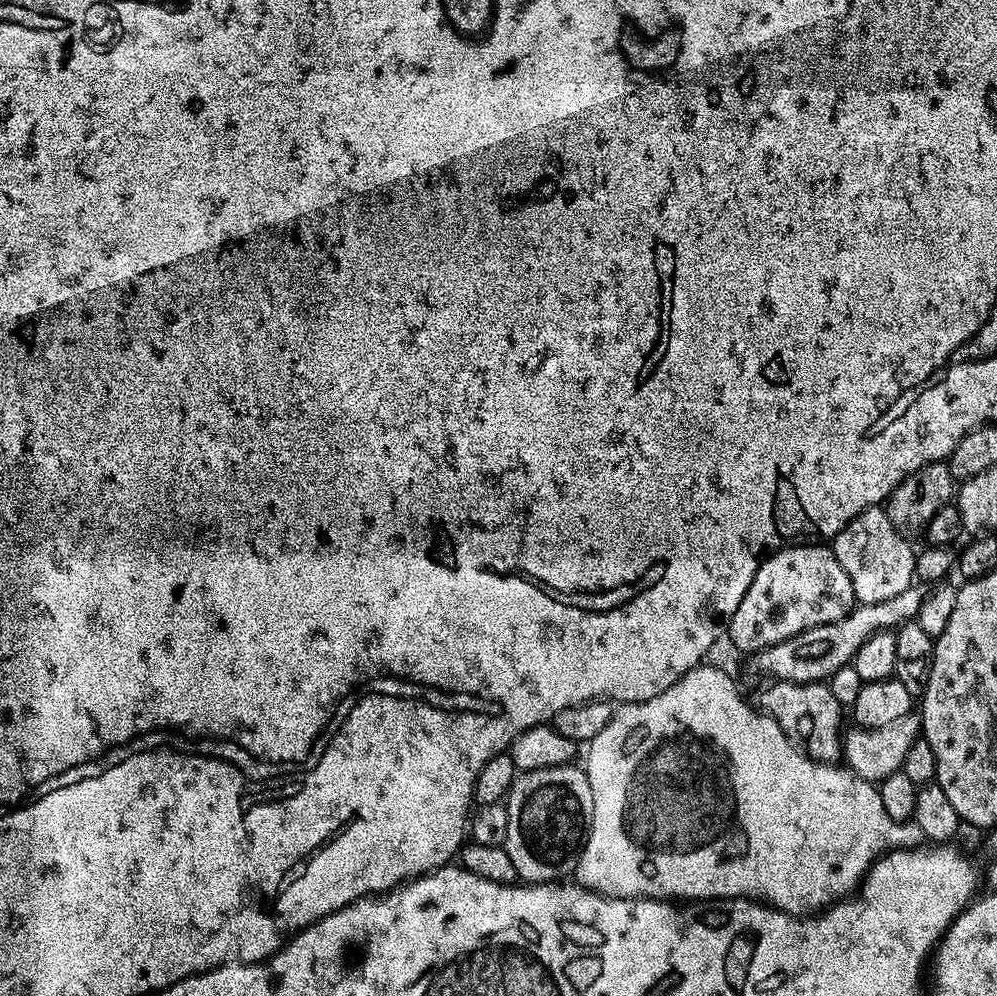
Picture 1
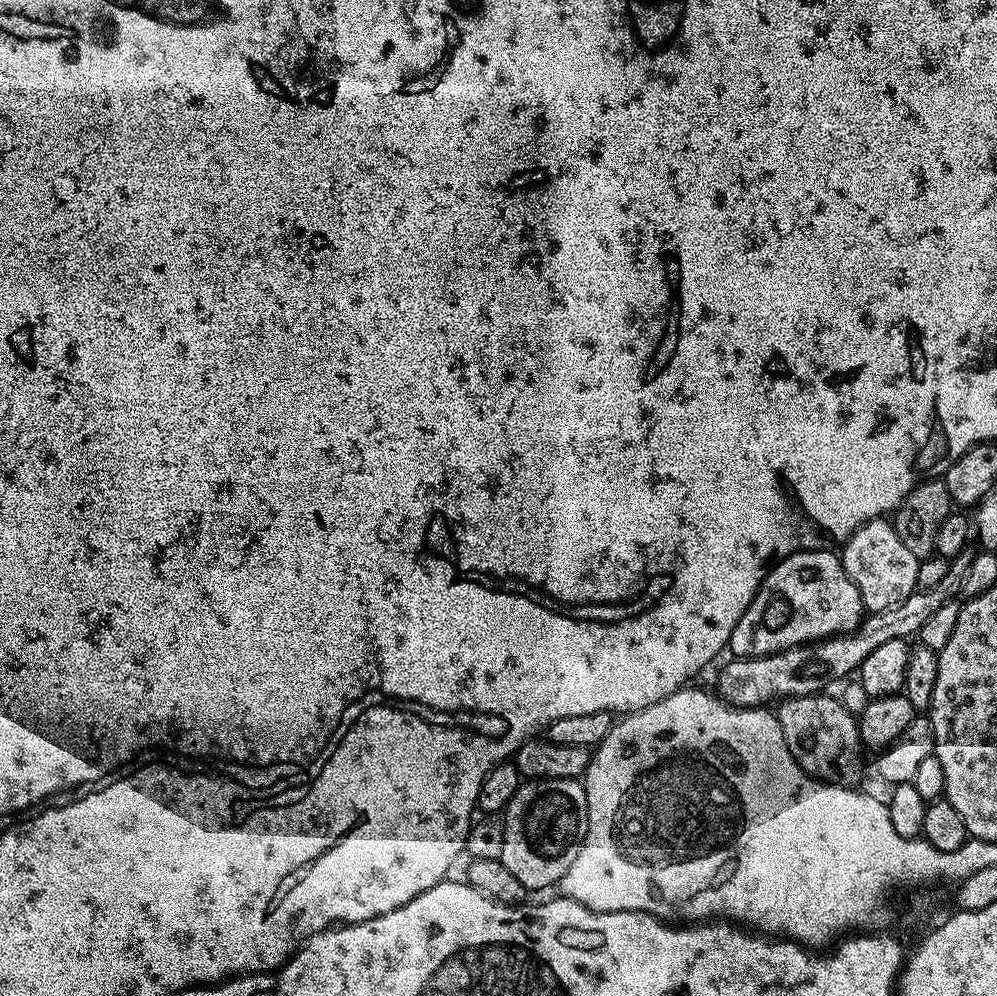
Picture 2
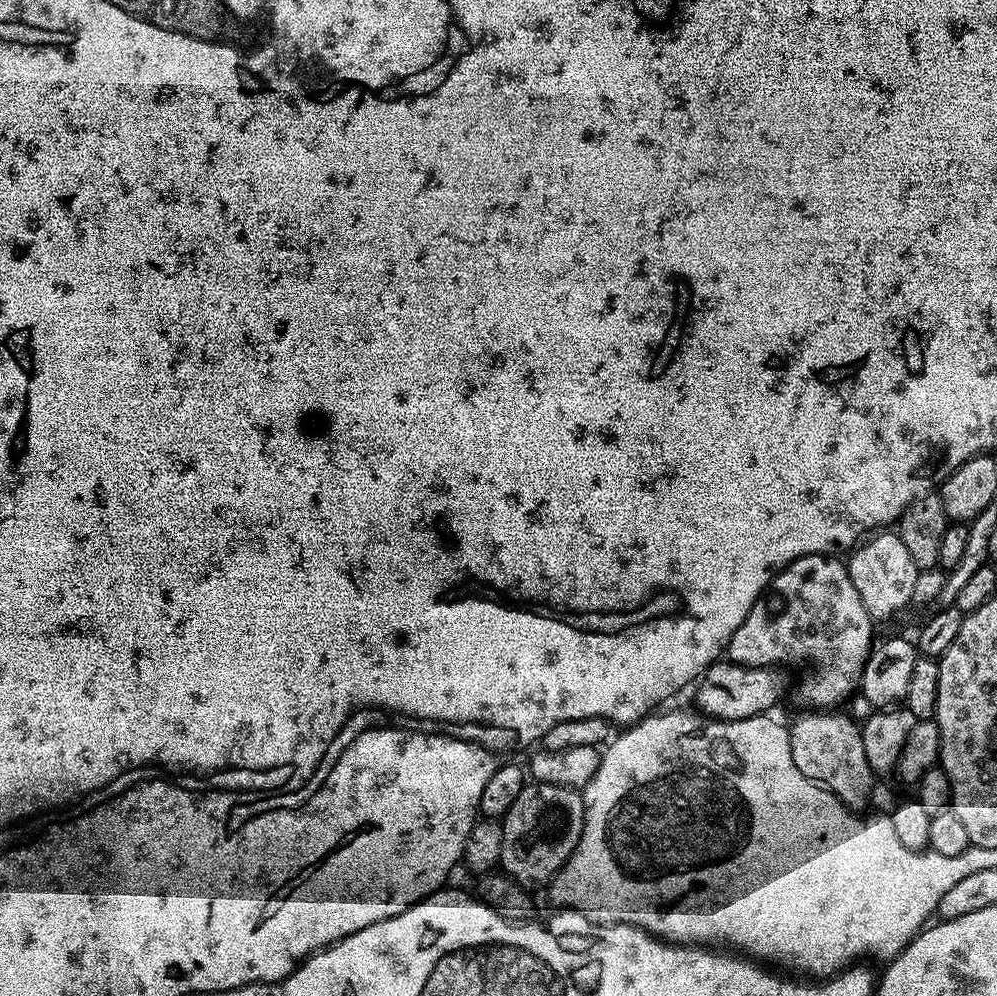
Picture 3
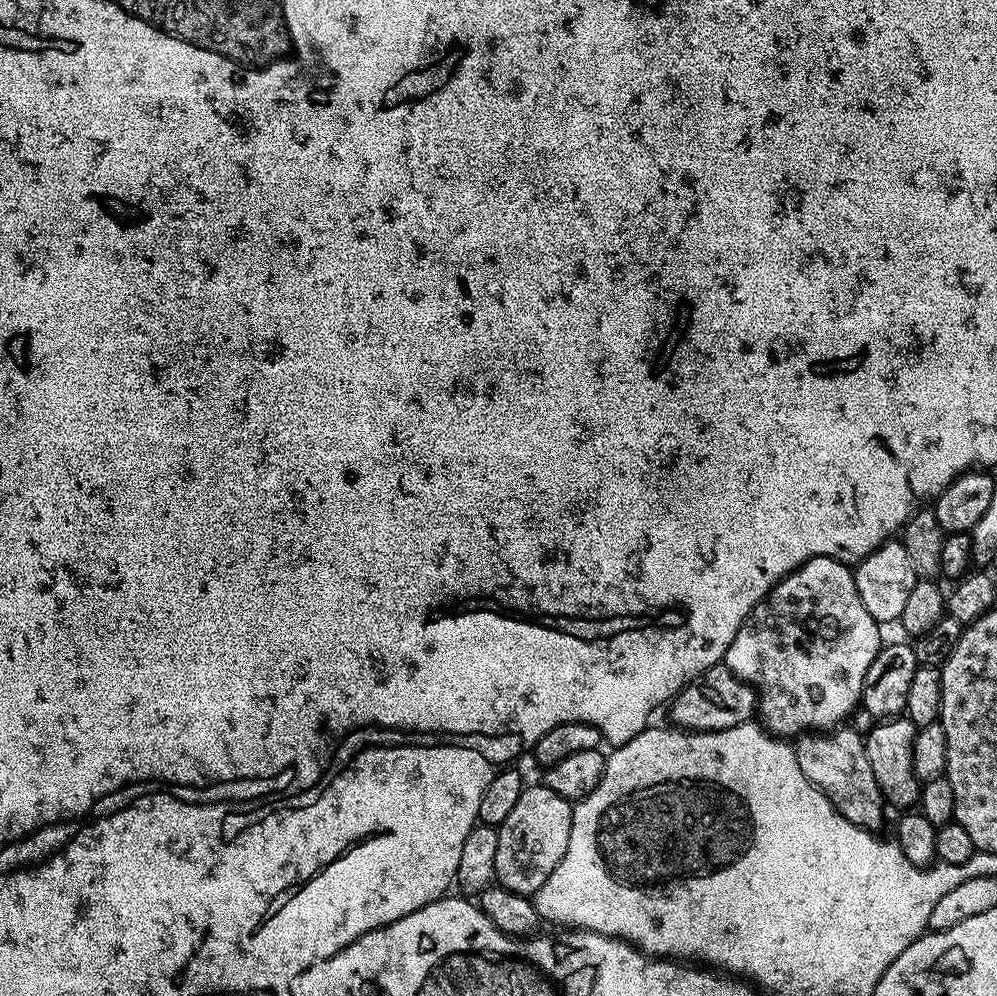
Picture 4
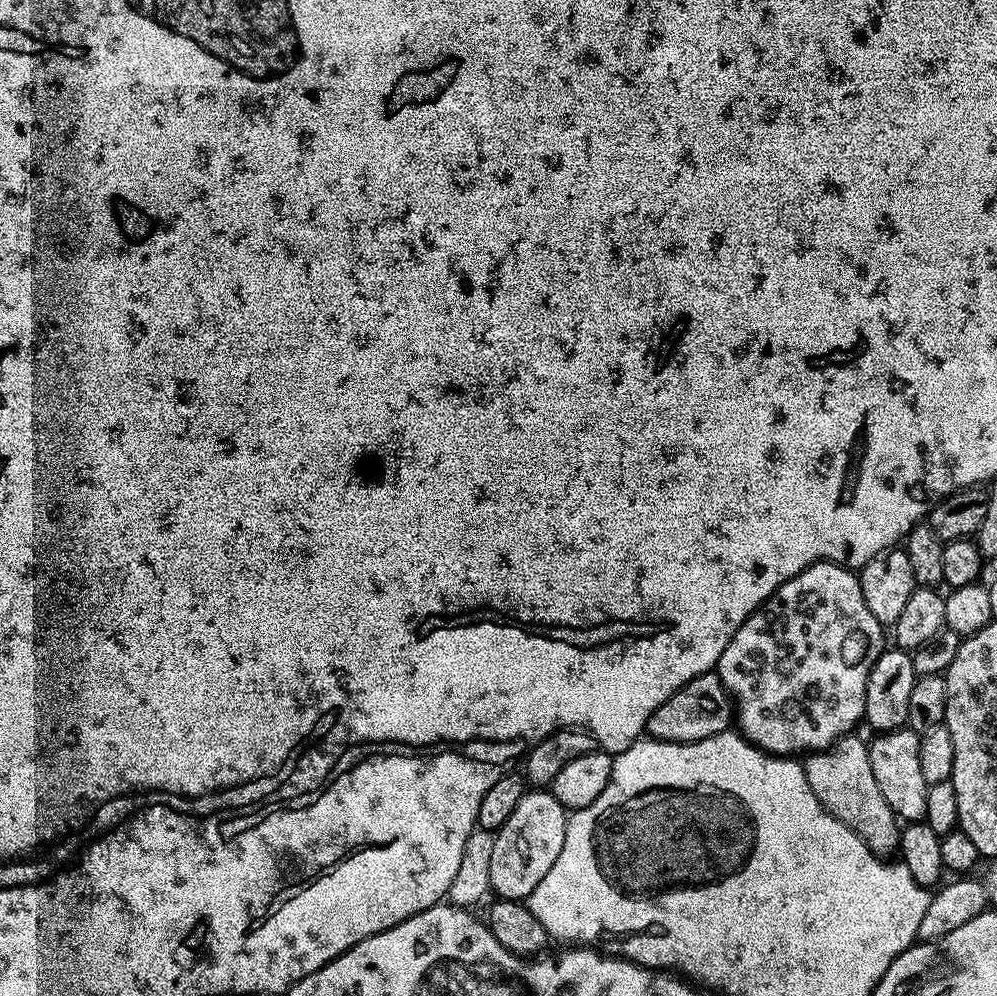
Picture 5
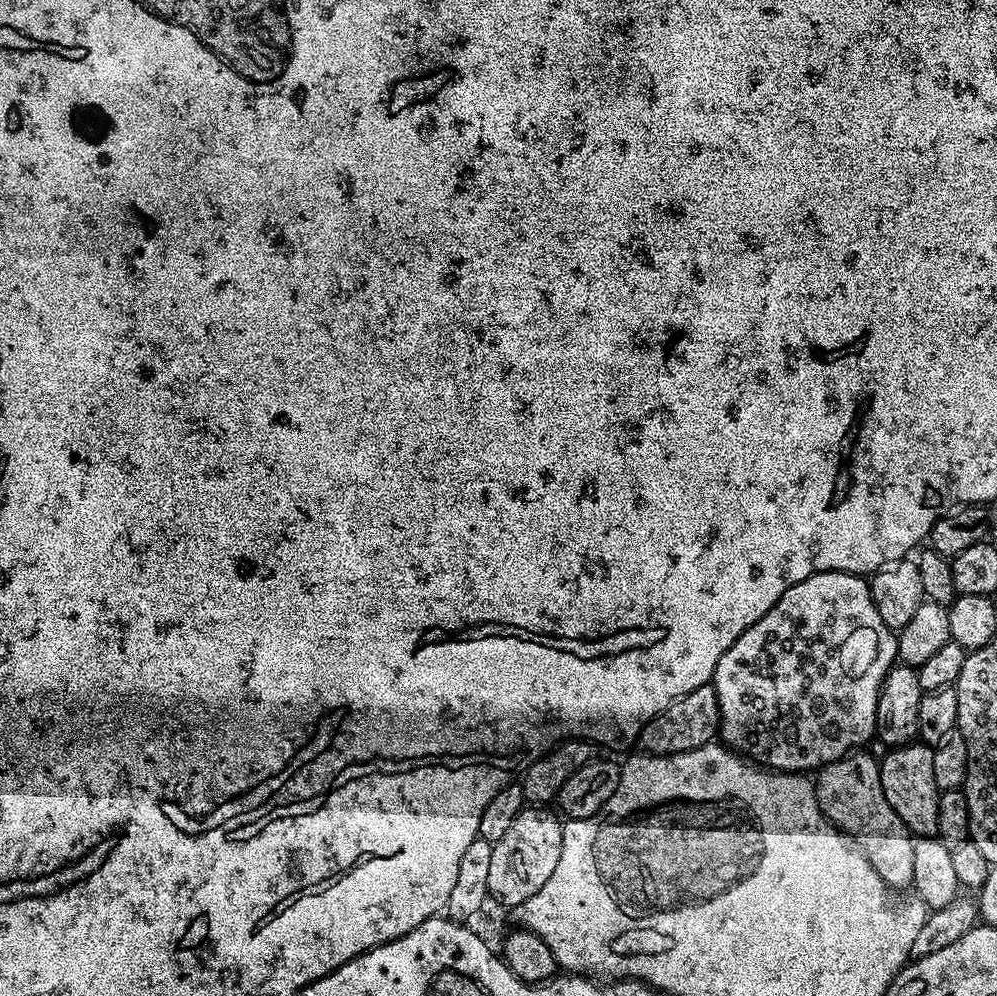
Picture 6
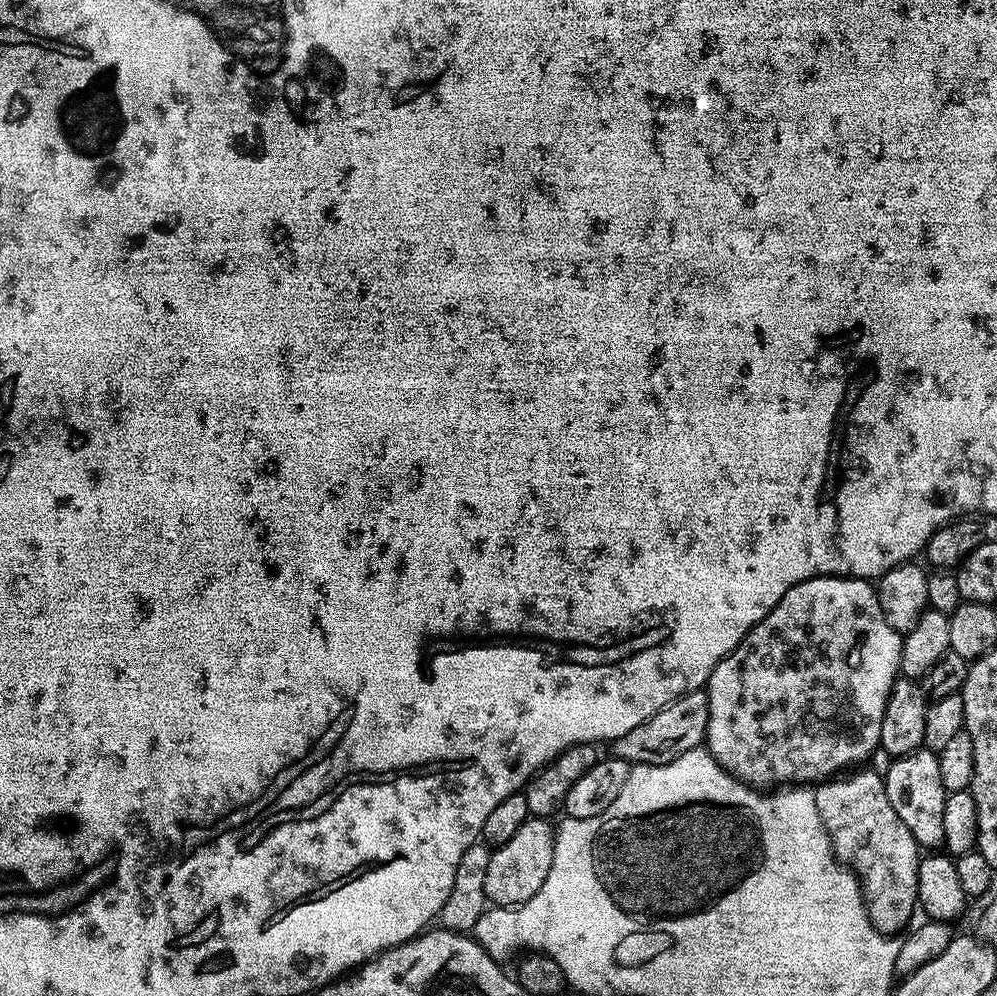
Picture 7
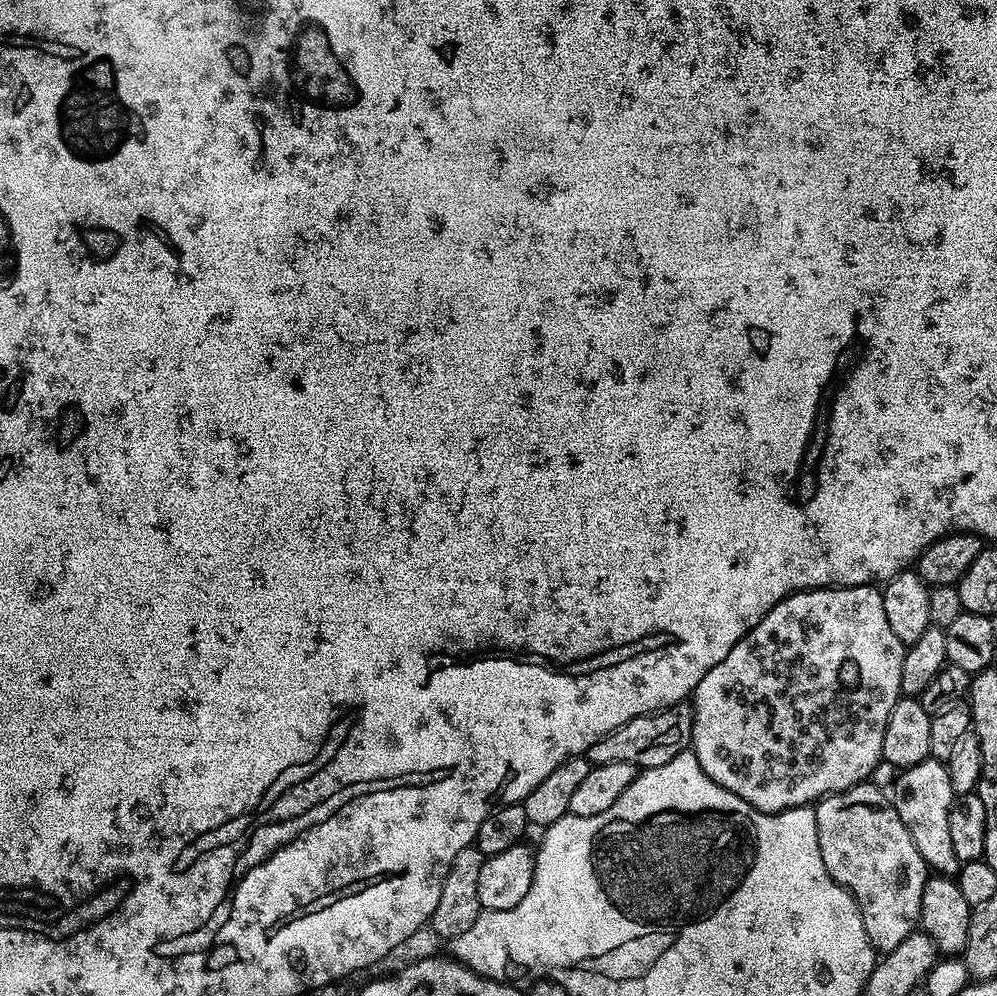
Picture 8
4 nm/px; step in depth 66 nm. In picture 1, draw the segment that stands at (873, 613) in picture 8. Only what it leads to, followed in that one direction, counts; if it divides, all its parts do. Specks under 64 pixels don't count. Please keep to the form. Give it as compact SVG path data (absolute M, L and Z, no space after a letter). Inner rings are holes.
M793 546L781 548L779 552L765 555L761 559L758 570L754 574L754 582L750 582L750 590L746 590L746 598L738 605L738 610L728 619L727 639L743 654L761 652L764 648L774 646L786 638L794 638L807 628L822 626L826 622L838 622L857 603L854 590L850 586L850 578L846 578L846 570L838 566L838 558L828 546Z

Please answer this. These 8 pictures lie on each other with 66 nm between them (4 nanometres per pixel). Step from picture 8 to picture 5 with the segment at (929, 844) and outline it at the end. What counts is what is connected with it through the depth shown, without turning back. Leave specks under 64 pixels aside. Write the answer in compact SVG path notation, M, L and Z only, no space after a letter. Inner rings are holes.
M912 729L879 733L869 743L868 753L873 767L874 778L887 804L899 819L906 822L921 821L925 814L929 785L922 776L920 760L921 735Z

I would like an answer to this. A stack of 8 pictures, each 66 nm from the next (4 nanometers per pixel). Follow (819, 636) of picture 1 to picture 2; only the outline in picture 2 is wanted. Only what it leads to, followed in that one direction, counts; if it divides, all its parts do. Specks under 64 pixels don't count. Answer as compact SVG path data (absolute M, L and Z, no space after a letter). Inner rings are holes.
M971 551L959 552L951 560L948 573L942 582L911 592L905 600L886 610L868 612L855 632L841 632L838 636L813 640L811 644L796 644L769 656L741 656L729 659L729 664L720 672L719 695L726 698L728 703L735 704L737 708L763 708L790 696L810 696L819 693L827 689L824 688L827 684L851 677L863 660L878 646L894 639L907 641L910 636L915 637L941 606L957 599L960 583L966 570L970 570L972 558Z

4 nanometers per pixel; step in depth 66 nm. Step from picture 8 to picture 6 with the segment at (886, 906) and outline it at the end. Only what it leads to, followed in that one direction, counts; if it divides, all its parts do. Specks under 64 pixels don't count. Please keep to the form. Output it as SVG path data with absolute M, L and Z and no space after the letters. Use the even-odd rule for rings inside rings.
M855 750L841 760L825 764L819 769L814 780L816 800L820 804L824 817L841 832L851 836L856 845L864 851L864 856L870 862L870 866L874 866L878 878L882 878L882 882L886 882L890 888L904 890L911 885L914 874L913 837L907 825L902 822L902 818L895 813L886 800L880 777L880 763L881 761L877 757L872 757L868 750Z

